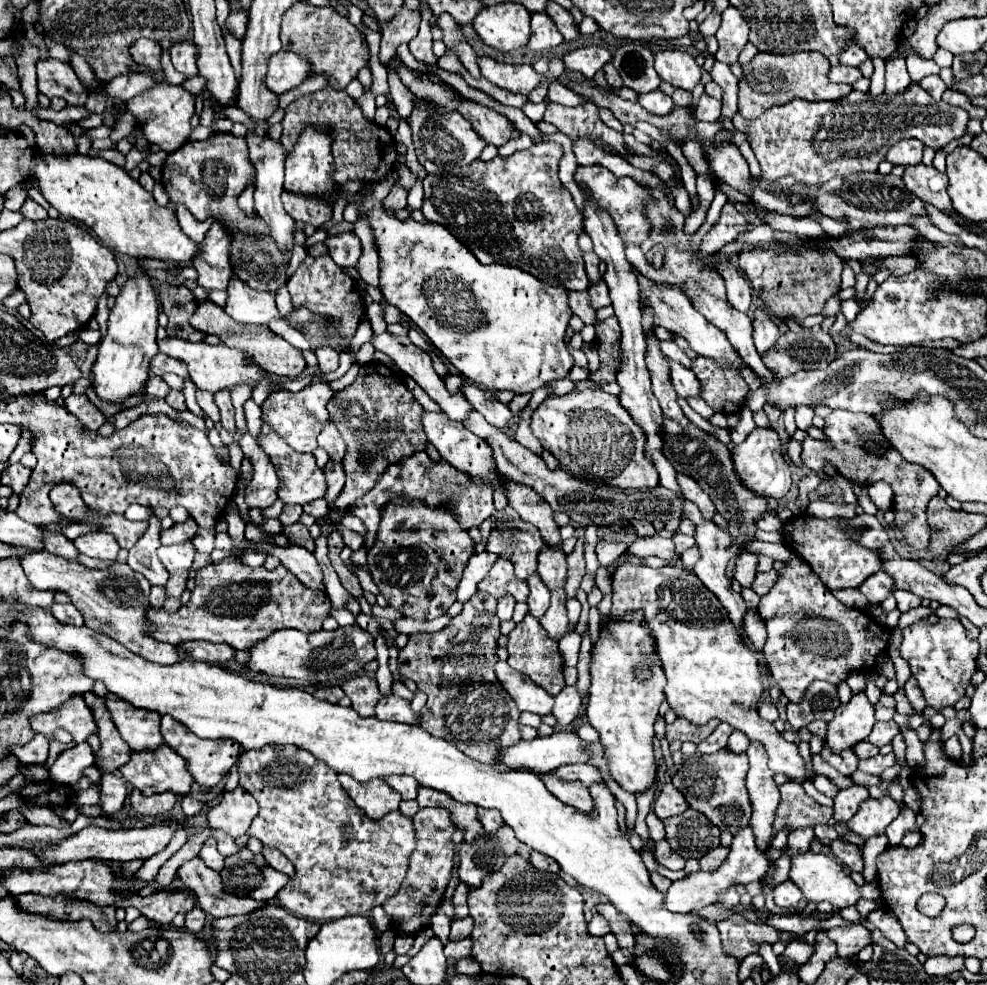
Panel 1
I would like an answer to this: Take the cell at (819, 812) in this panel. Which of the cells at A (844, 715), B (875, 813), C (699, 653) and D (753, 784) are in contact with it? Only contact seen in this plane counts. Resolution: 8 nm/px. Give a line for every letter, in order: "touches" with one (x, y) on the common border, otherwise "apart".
A: apart
B: apart
C: touches (795, 782)
D: touches (775, 811)

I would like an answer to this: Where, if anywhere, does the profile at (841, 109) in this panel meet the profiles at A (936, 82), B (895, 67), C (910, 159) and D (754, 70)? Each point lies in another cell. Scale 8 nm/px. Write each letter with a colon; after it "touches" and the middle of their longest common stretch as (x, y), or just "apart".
A: touches (928, 93)
B: touches (898, 93)
C: touches (902, 139)
D: touches (790, 101)

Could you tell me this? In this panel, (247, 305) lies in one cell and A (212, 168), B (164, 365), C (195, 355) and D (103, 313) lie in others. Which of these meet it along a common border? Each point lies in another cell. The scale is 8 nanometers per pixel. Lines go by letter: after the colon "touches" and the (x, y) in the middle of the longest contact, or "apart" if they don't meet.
A: touches (251, 287)
B: apart
C: apart
D: apart

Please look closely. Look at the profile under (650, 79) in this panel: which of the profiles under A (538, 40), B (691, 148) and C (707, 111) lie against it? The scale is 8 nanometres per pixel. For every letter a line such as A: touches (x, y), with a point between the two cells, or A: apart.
A: apart
B: apart
C: apart

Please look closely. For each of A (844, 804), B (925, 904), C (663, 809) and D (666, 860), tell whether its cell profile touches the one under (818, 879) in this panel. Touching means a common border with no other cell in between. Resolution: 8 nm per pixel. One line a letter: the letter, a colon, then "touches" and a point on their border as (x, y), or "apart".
A: apart
B: apart
C: apart
D: apart

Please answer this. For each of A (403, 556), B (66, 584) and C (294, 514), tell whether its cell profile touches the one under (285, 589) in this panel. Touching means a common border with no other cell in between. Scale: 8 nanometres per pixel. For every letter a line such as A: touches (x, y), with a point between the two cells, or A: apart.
A: apart
B: touches (151, 636)
C: apart

